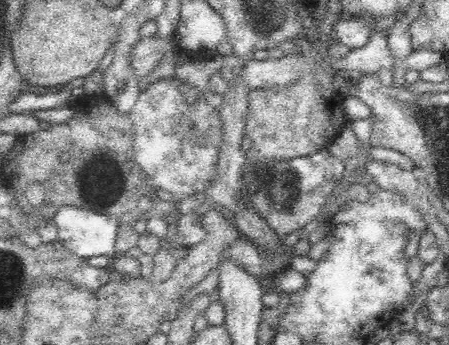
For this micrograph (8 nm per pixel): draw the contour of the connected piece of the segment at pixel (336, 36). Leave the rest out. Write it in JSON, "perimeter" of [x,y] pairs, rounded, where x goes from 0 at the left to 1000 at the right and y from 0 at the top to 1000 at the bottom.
{"perimeter":[[[759,46],[737,96],[744,133],[773,130],[780,142],[811,133],[826,107],[826,72],[795,46]]]}

